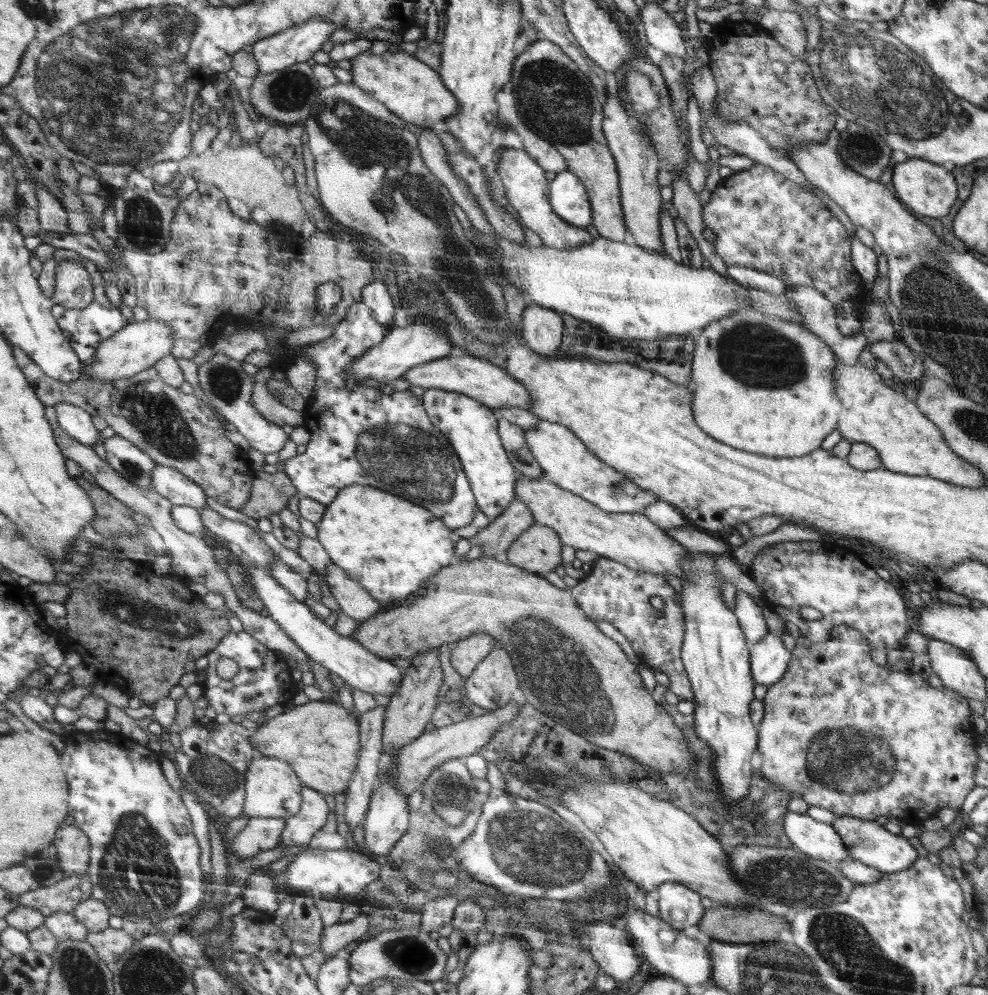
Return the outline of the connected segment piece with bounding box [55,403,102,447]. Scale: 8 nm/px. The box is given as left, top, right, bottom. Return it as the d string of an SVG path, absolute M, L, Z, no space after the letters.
M70 403L55 406L62 429L88 446L94 446L100 438L100 430L94 423L93 414L84 408Z

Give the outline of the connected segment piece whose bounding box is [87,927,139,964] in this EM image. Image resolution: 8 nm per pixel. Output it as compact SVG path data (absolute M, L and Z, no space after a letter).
M108 927L104 931L90 932L87 941L95 946L108 964L111 964L118 962L128 949L135 945L138 936L122 929Z

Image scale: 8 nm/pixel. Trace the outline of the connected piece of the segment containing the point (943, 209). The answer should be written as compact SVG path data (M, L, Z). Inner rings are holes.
M910 157L901 164L896 164L892 182L896 194L899 194L900 201L904 202L905 206L913 213L930 218L942 218L949 214L958 196L957 184L950 172L950 166L942 166L920 158Z

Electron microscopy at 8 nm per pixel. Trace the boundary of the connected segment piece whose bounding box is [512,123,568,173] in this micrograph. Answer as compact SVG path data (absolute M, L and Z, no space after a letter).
M518 123L512 130L516 131L523 141L523 150L539 164L546 172L563 173L568 169L567 160L556 151L551 143L546 142L535 131L528 130L522 123Z

